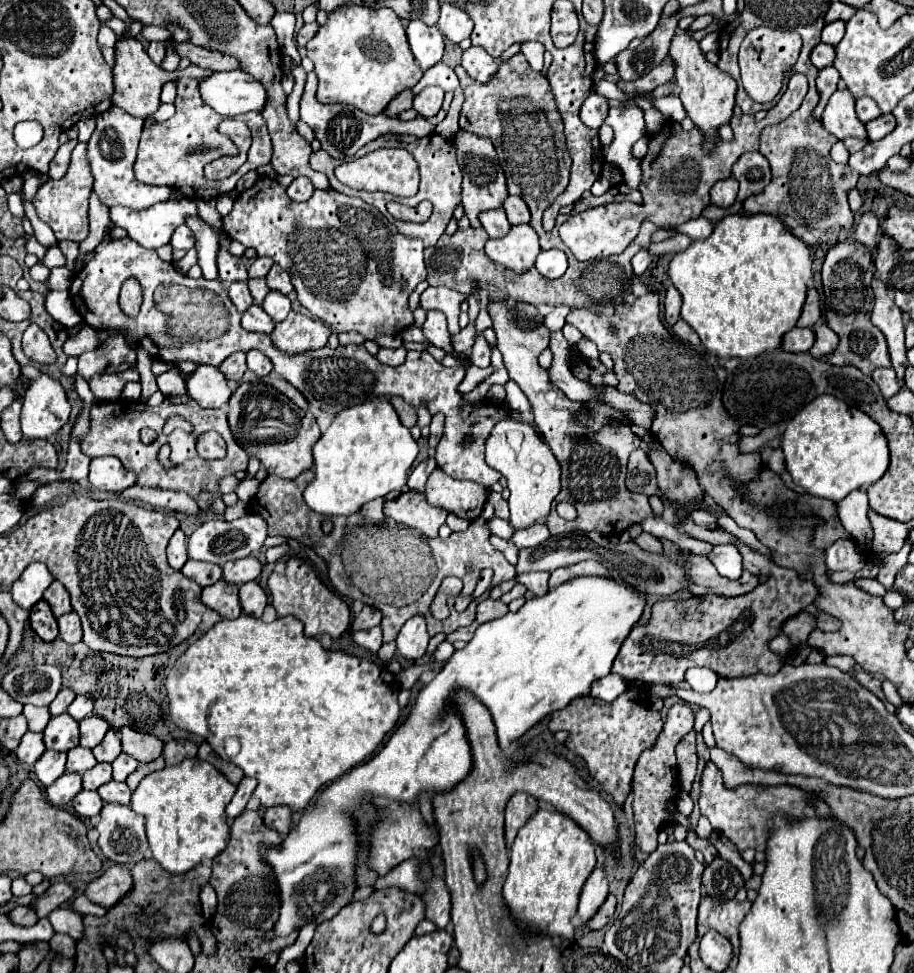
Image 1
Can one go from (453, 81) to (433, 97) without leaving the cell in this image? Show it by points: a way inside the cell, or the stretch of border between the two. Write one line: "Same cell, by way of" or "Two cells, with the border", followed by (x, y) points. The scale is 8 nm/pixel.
Two cells, with the border (414, 97), (419, 95), (425, 88), (428, 88), (429, 86), (439, 86), (439, 88), (442, 88), (446, 93)

